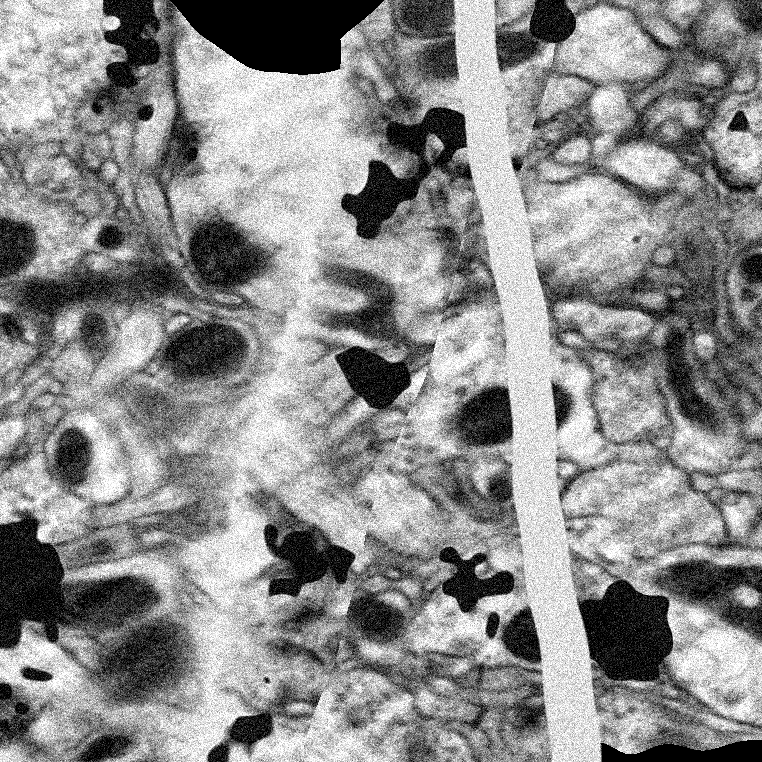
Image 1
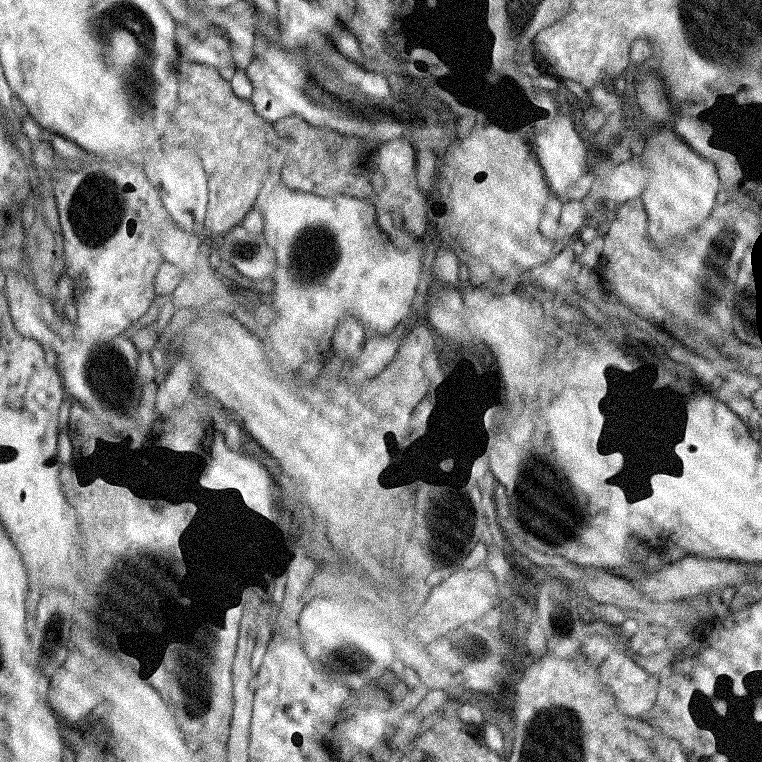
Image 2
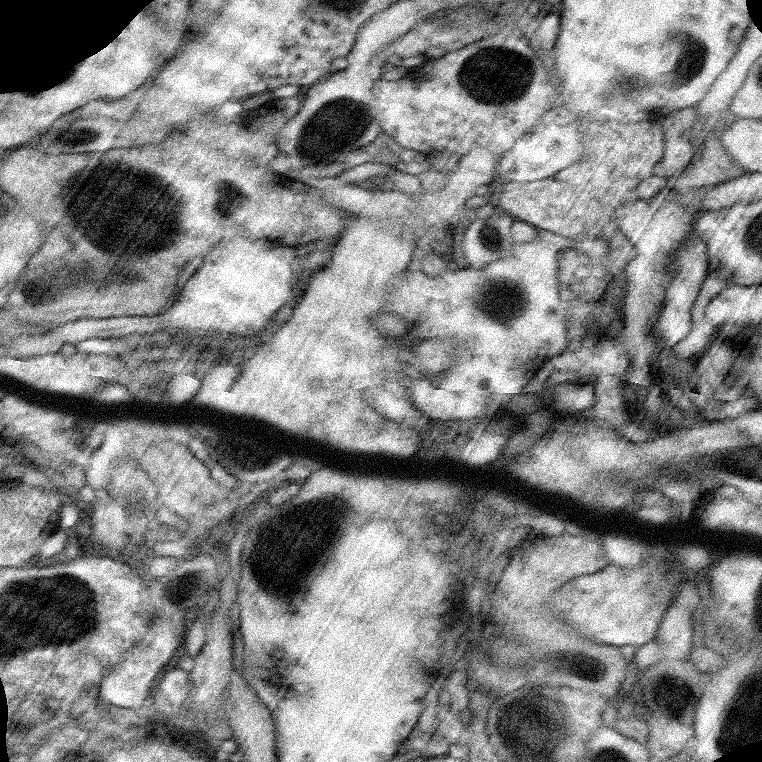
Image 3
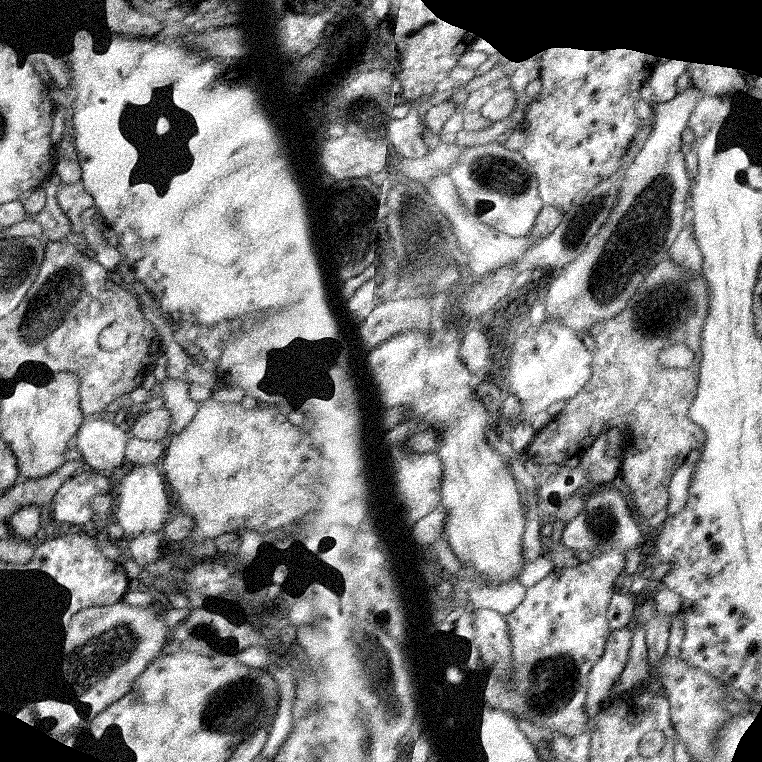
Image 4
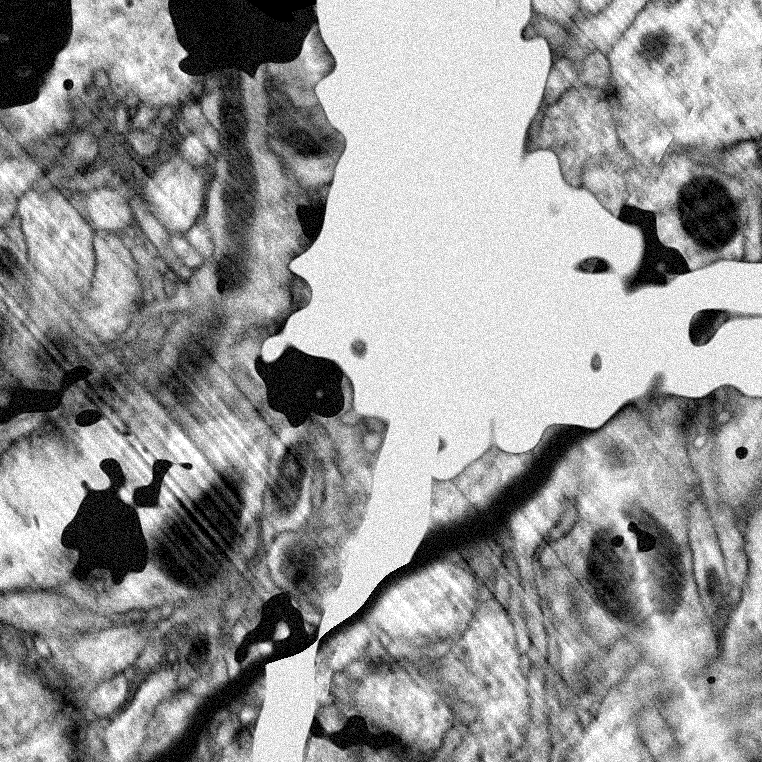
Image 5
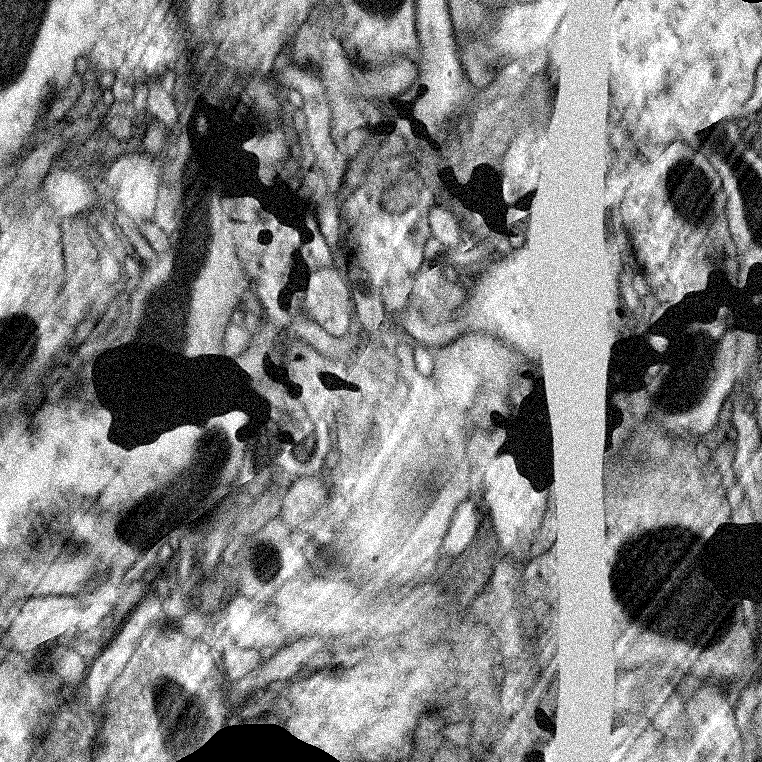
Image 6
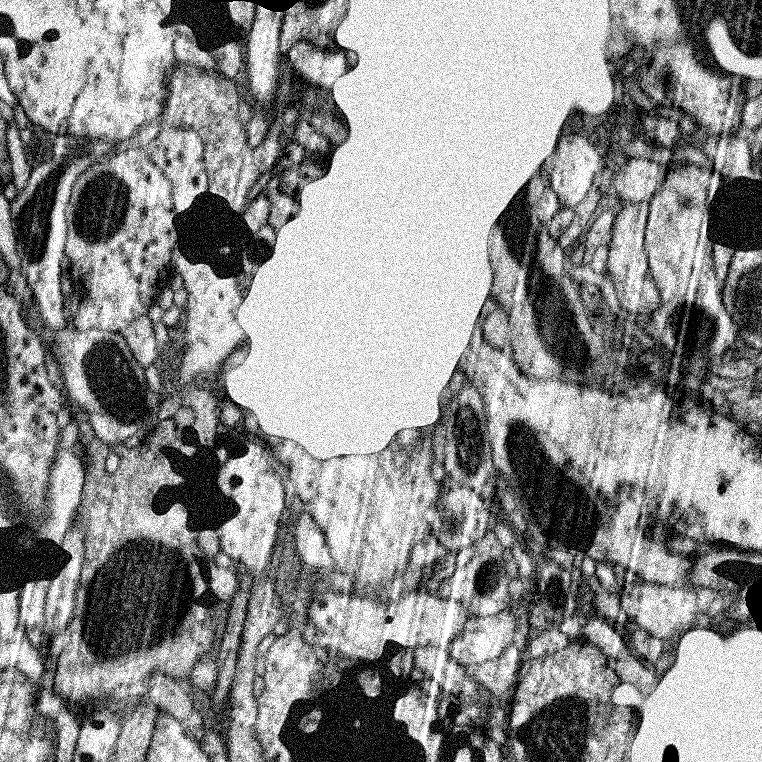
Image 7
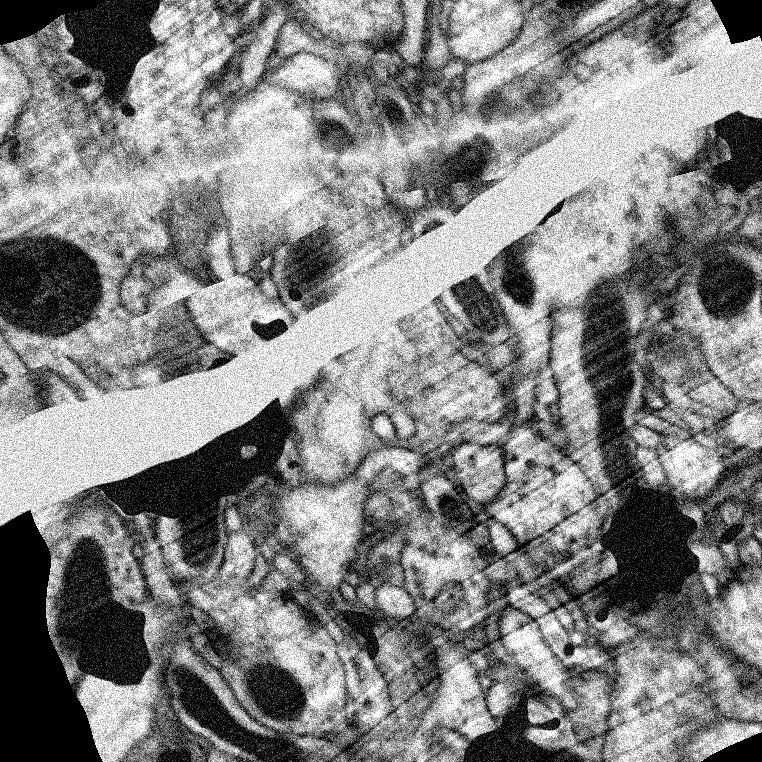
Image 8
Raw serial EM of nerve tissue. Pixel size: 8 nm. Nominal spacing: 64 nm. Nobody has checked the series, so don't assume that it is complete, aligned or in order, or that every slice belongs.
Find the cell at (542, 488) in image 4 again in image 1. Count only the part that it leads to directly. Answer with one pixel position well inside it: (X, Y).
(343, 599)

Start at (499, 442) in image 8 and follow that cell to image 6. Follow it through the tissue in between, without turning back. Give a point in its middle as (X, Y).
(334, 347)

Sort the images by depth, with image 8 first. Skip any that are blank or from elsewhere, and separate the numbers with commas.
8, 6, 7, 5, 3, 2, 1, 4

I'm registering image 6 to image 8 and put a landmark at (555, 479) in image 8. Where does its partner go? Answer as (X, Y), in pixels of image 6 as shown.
(260, 252)

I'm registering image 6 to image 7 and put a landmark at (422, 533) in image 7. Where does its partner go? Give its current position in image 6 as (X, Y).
(348, 520)

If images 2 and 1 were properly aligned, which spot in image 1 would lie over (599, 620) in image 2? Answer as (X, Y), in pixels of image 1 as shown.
(118, 200)

